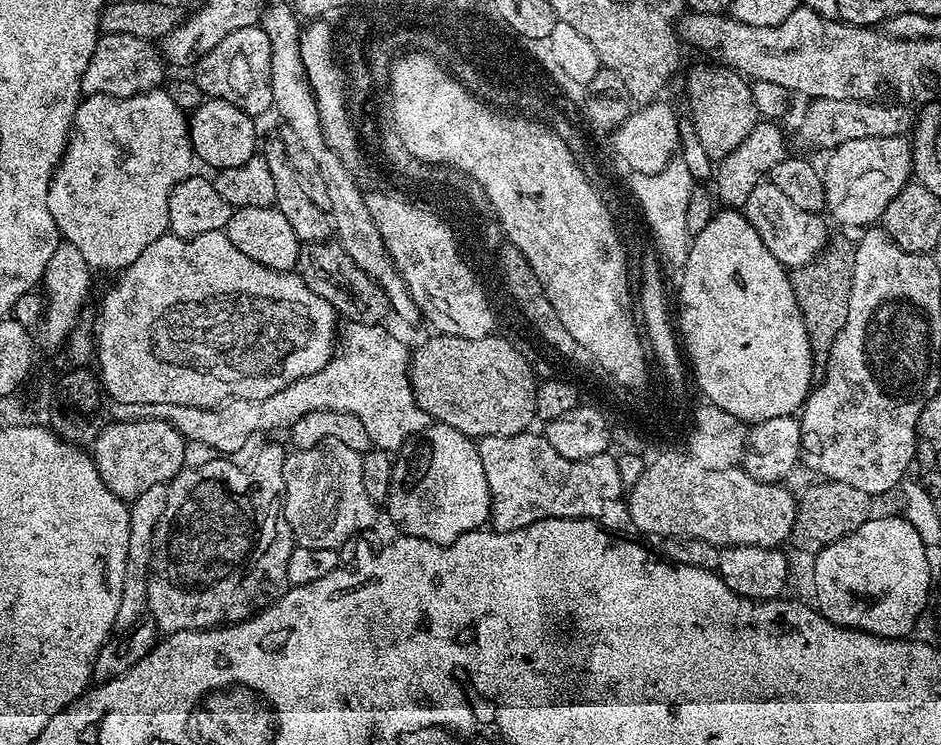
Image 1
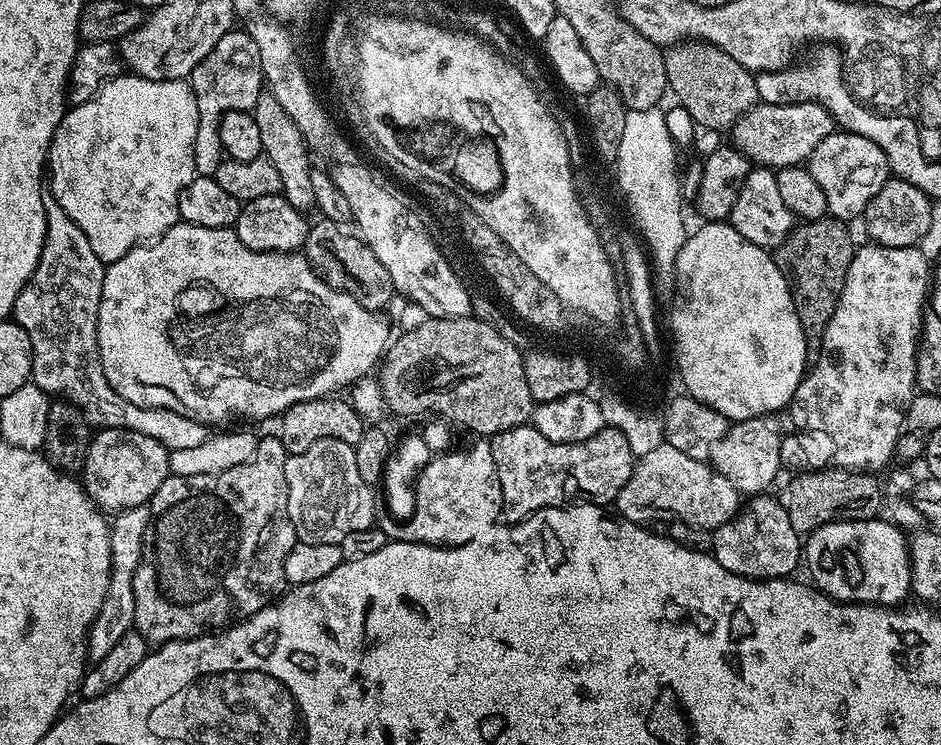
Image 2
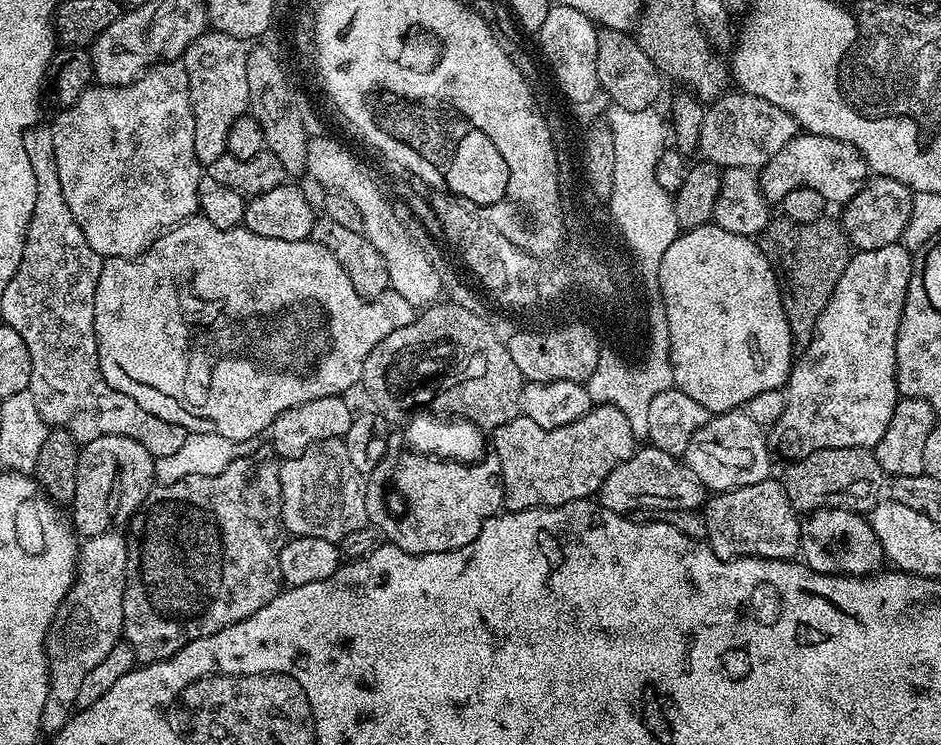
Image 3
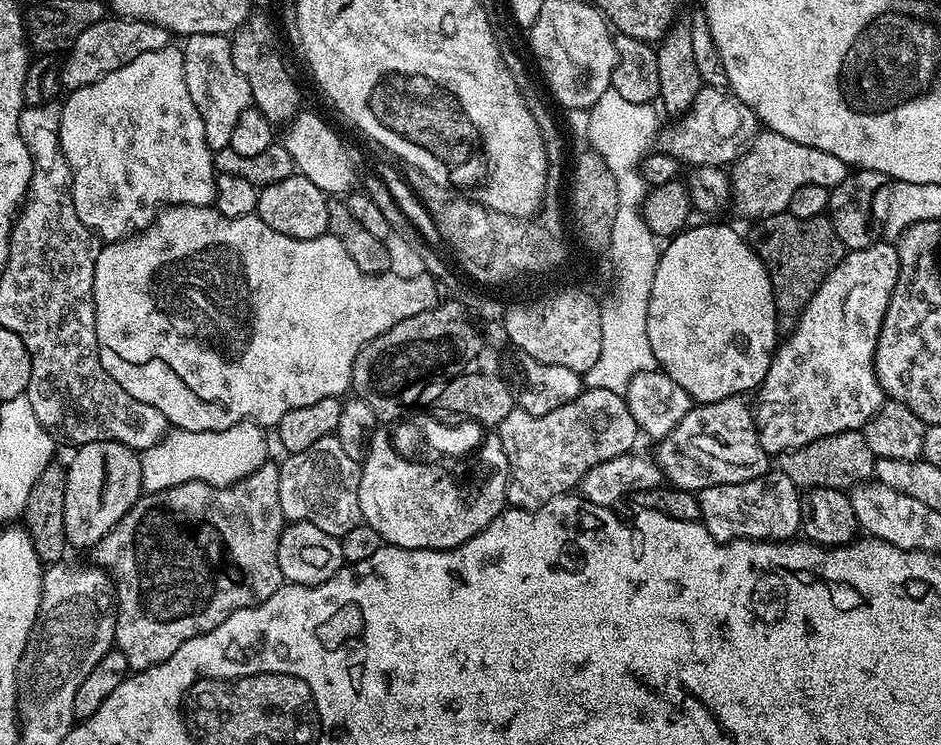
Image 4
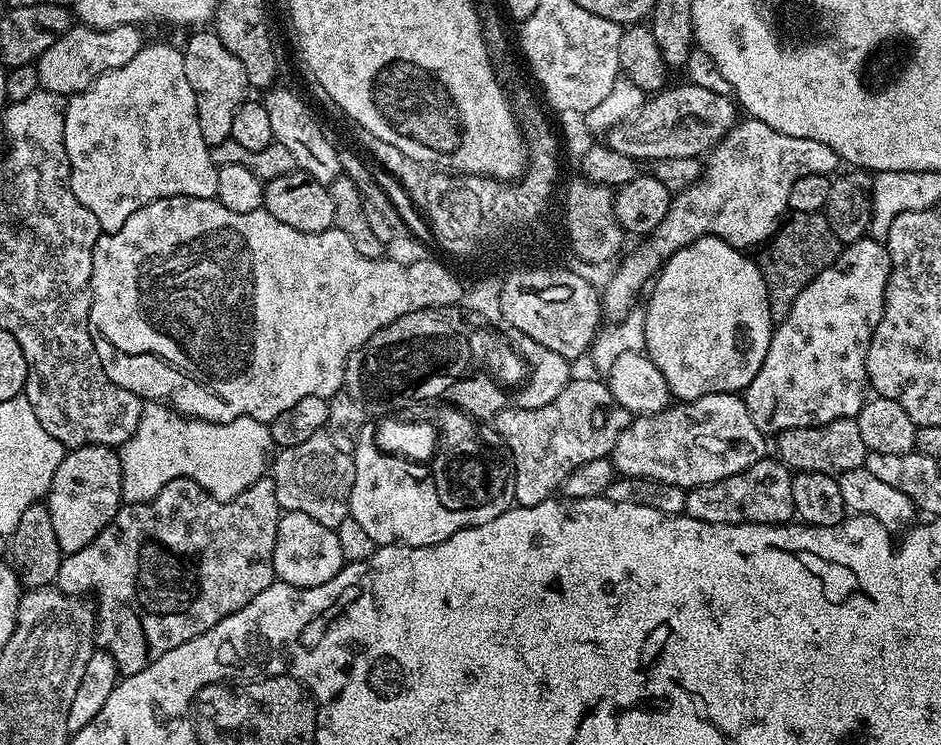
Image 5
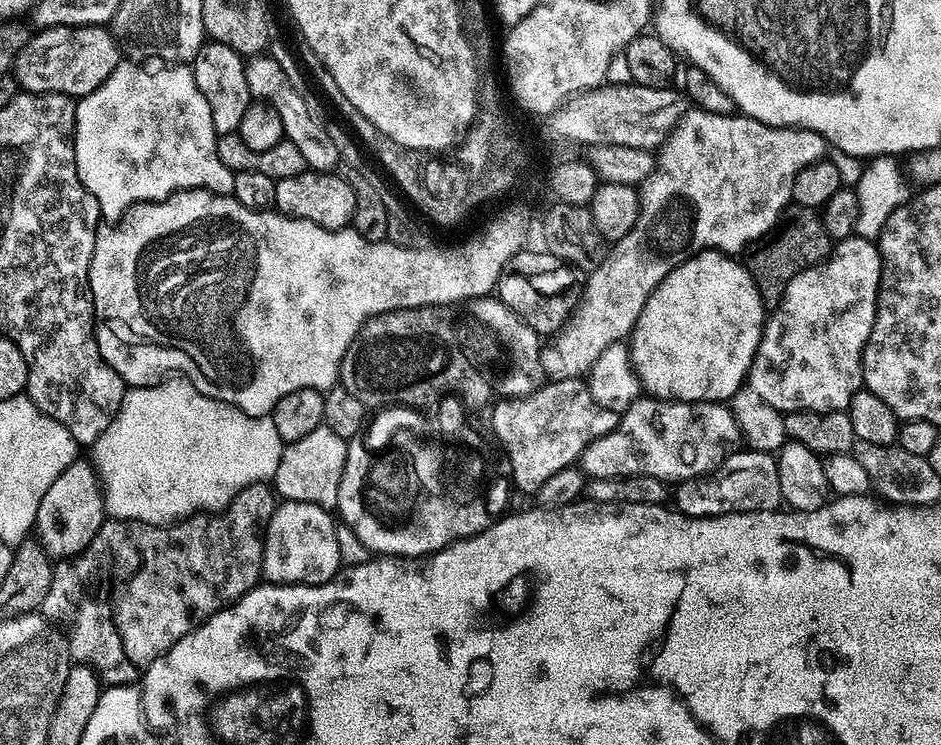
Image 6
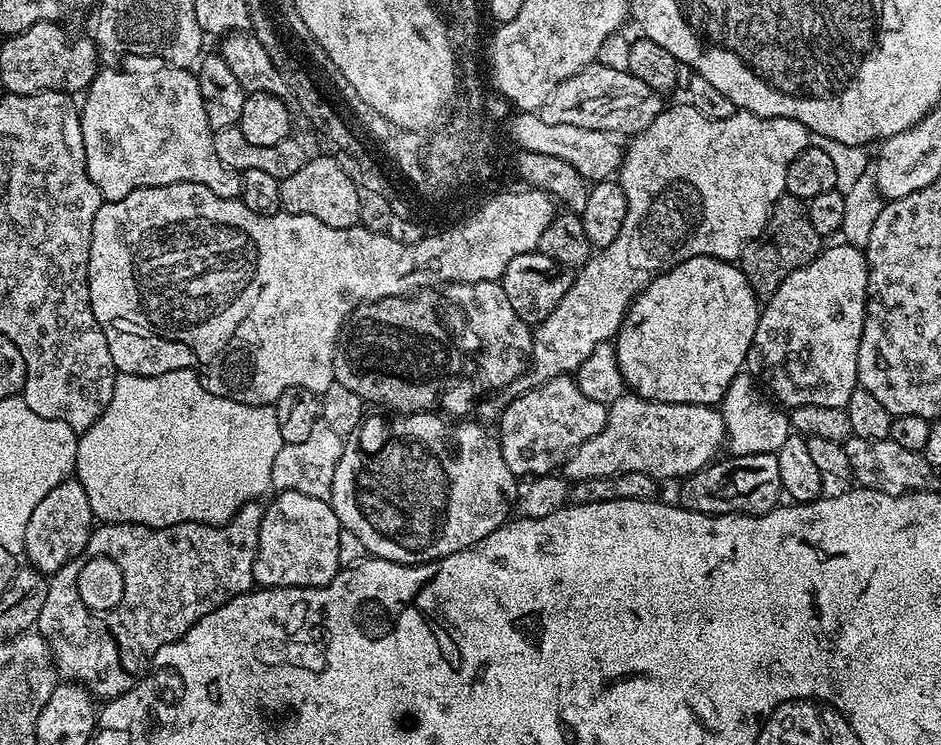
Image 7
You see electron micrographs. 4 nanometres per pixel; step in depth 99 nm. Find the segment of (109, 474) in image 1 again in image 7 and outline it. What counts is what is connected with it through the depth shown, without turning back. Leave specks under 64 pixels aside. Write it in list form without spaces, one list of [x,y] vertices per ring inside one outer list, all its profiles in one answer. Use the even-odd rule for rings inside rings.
[[[69,478],[51,490],[34,509],[26,527],[26,540],[23,555],[31,567],[51,574],[62,570],[66,562],[78,558],[86,550],[86,542],[94,531],[94,517],[90,510],[90,498],[82,490],[79,480]]]

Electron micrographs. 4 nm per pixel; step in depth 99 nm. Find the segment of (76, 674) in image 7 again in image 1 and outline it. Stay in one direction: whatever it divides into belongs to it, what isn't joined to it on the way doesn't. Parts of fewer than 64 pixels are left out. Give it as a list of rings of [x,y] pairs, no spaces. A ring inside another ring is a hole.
[[[265,443],[259,452],[255,453],[256,465],[252,469],[235,464],[232,458],[217,458],[206,462],[206,466],[197,468],[184,467],[168,484],[166,510],[162,510],[162,518],[158,518],[158,526],[152,535],[152,561],[148,567],[148,607],[147,615],[156,623],[161,633],[198,632],[211,630],[230,624],[238,624],[267,608],[288,591],[290,585],[286,574],[286,562],[290,562],[290,554],[294,547],[292,531],[288,519],[284,517],[284,457],[286,448],[280,444]]]

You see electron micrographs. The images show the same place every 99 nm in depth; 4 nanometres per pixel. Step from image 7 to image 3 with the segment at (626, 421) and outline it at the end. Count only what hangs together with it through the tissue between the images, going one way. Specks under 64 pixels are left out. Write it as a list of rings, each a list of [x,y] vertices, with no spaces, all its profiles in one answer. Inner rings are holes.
[[[733,410],[730,412],[717,412],[709,415],[708,421],[693,434],[690,442],[684,447],[682,463],[685,468],[696,475],[697,480],[705,489],[713,493],[729,492],[731,488],[738,486],[750,486],[754,482],[762,482],[769,479],[772,468],[773,453],[768,447],[768,437],[765,429],[760,429],[760,424],[751,416],[748,410]]]

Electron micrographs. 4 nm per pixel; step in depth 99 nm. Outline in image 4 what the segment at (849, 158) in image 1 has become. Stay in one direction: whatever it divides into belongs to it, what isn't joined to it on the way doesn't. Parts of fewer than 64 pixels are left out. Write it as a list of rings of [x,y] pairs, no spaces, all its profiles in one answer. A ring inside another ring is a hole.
[[[764,130],[752,139],[743,156],[731,165],[734,208],[749,216],[749,221],[765,220],[768,216],[788,210],[794,190],[807,184],[829,190],[837,188],[848,177],[849,171],[849,165],[844,164],[842,158],[834,158],[834,154],[826,154],[826,150],[814,150],[810,146],[802,146],[802,142],[782,138],[782,134]]]

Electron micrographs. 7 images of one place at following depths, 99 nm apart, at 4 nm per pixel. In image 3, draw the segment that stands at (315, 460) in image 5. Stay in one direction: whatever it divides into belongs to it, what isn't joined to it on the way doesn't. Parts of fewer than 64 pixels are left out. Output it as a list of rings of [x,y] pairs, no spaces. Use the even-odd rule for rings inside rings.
[[[343,439],[327,440],[310,446],[298,458],[280,465],[284,531],[292,536],[322,538],[339,542],[369,523],[365,477],[354,470]]]

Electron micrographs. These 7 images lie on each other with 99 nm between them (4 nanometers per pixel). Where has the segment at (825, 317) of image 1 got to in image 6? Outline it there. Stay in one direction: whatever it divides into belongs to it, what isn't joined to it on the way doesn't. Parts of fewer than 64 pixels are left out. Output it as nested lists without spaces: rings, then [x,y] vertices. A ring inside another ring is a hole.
[[[799,206],[785,208],[776,225],[761,240],[757,240],[747,253],[749,256],[748,260],[746,259],[746,267],[754,282],[760,287],[760,297],[765,309],[776,309],[782,302],[782,294],[790,278],[802,274],[802,270],[810,266],[827,260],[833,247],[834,241],[826,234],[826,226],[817,209]]]

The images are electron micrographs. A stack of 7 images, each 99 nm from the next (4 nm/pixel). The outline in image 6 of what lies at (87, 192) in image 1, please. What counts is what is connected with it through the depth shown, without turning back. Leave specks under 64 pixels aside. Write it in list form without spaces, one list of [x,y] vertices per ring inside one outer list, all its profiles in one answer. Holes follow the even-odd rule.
[[[121,62],[114,70],[114,74],[110,74],[110,78],[106,78],[106,82],[102,82],[102,86],[98,86],[98,90],[76,100],[76,127],[72,130],[76,173],[84,189],[98,202],[101,217],[109,225],[114,225],[123,218],[127,208],[133,208],[136,204],[145,204],[151,200],[164,200],[175,192],[185,192],[191,188],[204,188],[207,192],[227,193],[234,174],[226,166],[222,166],[222,158],[218,158],[216,153],[217,135],[210,118],[210,106],[206,102],[206,98],[202,98],[202,90],[198,90],[198,82],[194,82],[194,74],[187,63],[172,62],[167,66],[160,66],[157,72],[151,72],[150,69],[143,68],[140,64]],[[124,164],[132,164],[132,184],[130,181],[124,180]]]

